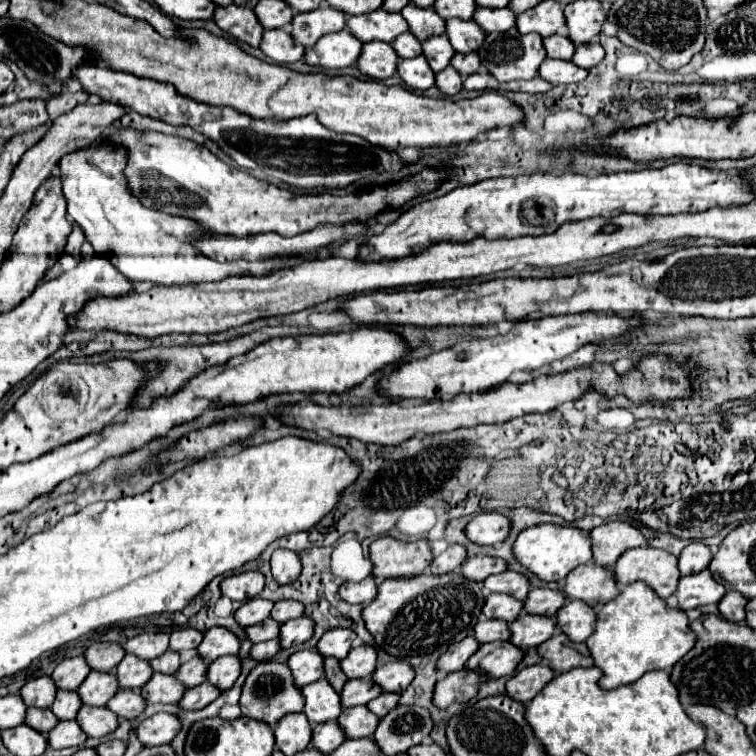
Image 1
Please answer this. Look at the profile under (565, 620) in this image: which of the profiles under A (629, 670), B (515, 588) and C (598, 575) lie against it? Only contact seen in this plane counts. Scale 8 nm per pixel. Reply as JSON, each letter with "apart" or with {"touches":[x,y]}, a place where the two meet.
{"A":{"touches":[594,627]},"B":"apart","C":{"touches":[583,602]}}

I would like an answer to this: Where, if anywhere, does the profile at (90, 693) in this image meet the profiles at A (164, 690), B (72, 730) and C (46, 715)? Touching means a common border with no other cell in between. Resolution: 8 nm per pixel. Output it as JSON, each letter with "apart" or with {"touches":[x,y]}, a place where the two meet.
{"A":"apart","B":"apart","C":"apart"}

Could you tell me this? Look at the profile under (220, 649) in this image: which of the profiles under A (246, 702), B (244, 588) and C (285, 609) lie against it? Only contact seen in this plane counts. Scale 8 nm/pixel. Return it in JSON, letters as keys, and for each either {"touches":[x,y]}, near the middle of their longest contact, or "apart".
{"A":"apart","B":"apart","C":"apart"}

